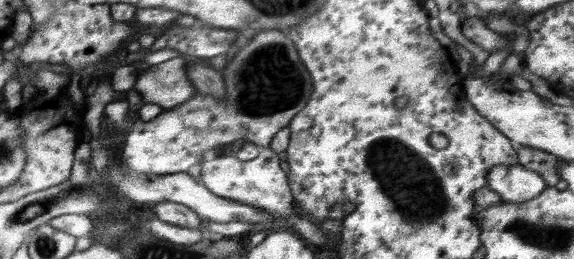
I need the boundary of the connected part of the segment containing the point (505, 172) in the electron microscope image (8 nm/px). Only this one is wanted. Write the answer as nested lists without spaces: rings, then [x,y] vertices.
[[[498,164],[490,168],[487,179],[487,188],[500,194],[508,203],[528,202],[549,187],[544,177],[537,172],[522,168],[519,164],[512,164],[509,167]]]

